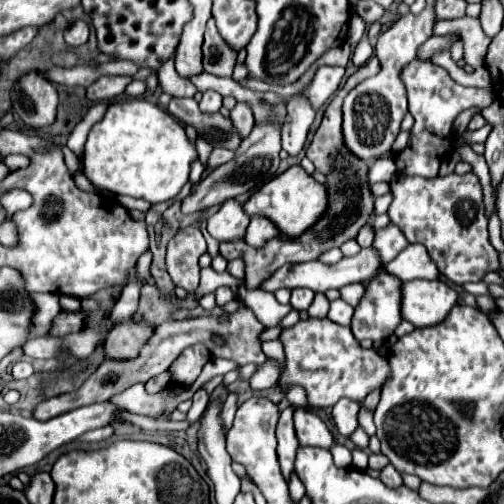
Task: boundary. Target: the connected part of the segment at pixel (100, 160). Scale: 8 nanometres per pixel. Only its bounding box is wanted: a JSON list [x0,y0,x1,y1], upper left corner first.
[85,98,197,204]

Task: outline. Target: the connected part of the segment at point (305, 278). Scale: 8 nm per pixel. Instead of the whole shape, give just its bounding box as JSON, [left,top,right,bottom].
[261,246,381,292]

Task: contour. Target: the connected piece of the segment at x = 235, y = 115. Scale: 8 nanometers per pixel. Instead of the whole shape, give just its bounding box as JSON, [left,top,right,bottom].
[231,102,255,138]

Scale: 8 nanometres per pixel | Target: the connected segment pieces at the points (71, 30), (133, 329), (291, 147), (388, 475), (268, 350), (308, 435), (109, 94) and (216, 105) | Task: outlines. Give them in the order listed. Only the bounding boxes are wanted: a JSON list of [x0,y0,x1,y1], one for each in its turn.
[[65,20,89,48],[105,320,155,358],[283,94,315,156],[381,464,403,488],[263,340,285,362],[295,408,335,448],[87,76,133,102],[199,92,221,114]]

